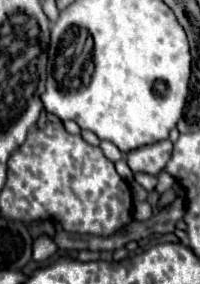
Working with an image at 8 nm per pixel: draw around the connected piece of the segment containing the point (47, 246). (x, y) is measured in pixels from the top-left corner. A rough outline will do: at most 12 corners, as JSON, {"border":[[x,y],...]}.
{"border":[[42,235],[34,243],[34,261],[46,261],[58,245]]}

